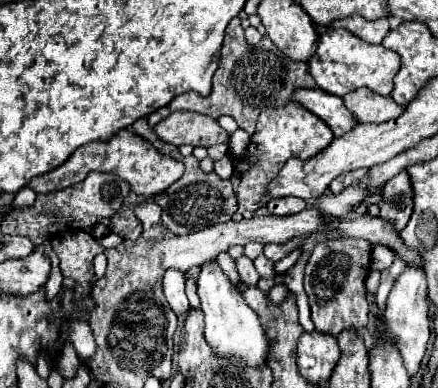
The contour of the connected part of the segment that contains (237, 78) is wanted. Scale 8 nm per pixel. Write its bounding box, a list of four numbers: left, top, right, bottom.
[148,17,316,135]

